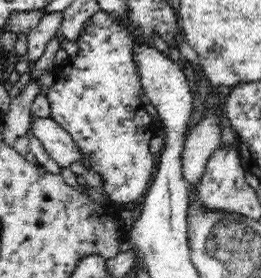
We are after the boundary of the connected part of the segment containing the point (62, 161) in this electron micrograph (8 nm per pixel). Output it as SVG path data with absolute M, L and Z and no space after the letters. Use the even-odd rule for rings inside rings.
M36 117L31 123L32 133L42 142L46 153L62 168L80 159L80 148L72 136L52 118Z

